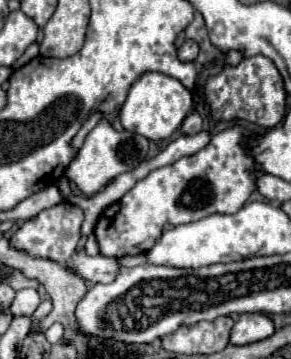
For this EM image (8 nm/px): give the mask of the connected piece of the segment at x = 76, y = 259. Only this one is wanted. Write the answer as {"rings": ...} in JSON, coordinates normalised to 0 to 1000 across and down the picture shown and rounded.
{"rings":[[[261,694],[247,705],[247,716],[234,721],[227,744],[296,783],[378,788],[385,777],[399,777],[399,755],[412,738],[392,716],[357,716],[357,710],[309,716],[309,710],[296,710],[289,694]]]}

